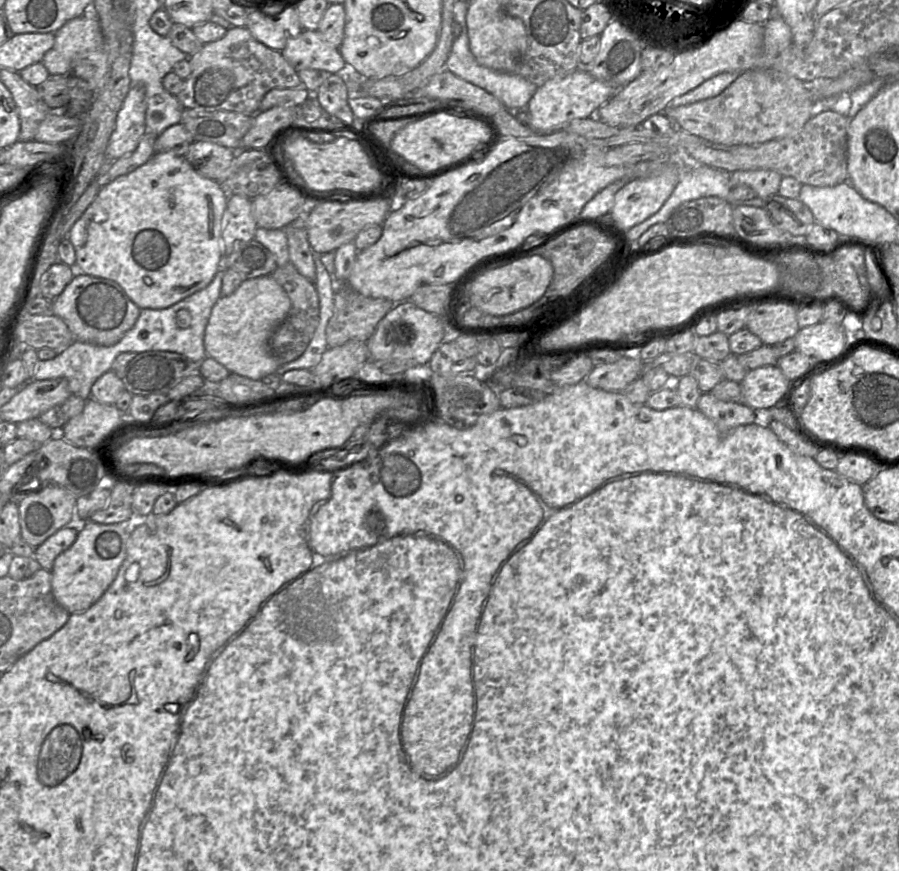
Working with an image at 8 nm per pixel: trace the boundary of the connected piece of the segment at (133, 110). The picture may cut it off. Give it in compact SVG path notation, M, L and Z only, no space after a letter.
M132 86L117 114L109 139L106 160L114 161L132 153L146 133L146 101L142 86Z

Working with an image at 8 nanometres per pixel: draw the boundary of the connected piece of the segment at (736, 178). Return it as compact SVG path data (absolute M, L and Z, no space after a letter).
M770 169L736 170L730 173L731 187L746 185L754 190L756 196L768 199L778 193L782 175Z

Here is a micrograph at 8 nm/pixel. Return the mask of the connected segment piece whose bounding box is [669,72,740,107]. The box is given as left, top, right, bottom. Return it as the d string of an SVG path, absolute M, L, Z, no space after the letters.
M739 72L719 73L687 93L673 98L669 102L669 107L678 107L715 97L732 84L739 75Z

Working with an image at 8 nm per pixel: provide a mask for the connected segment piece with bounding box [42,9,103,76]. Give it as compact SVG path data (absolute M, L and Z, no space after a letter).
M94 10L74 18L54 33L53 47L45 53L42 64L50 76L70 74L70 62L80 53L103 47L103 35Z

